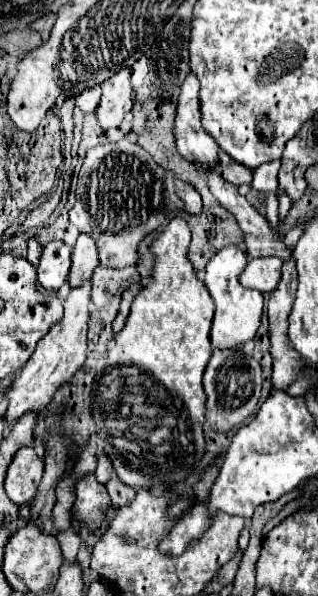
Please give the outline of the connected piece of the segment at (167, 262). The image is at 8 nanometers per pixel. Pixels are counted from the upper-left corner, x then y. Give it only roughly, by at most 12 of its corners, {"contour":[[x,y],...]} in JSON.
{"contour":[[173,217],[151,243],[111,361],[135,361],[205,423],[215,303]]}

